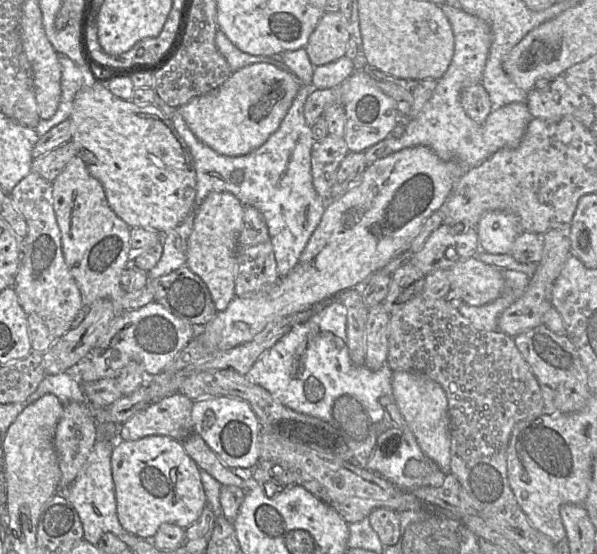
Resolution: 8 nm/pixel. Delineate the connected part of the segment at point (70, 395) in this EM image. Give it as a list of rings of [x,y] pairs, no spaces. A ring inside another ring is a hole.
[[[74,372],[45,375],[36,391],[24,402],[31,404],[46,394],[55,395],[62,404],[69,402],[88,403],[83,385]]]

